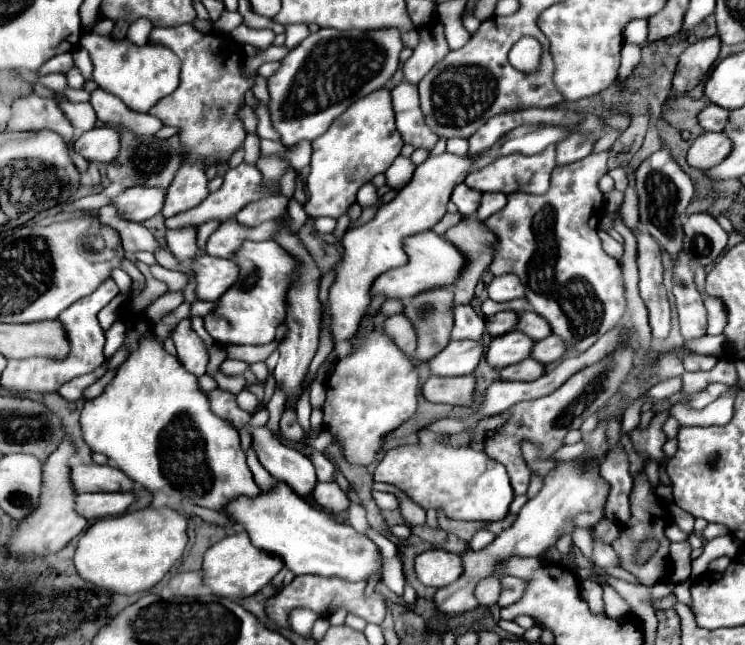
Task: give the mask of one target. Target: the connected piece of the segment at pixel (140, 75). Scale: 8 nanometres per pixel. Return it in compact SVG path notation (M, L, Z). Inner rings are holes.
M85 33L81 37L81 45L89 51L93 61L93 81L107 93L119 97L133 111L149 111L161 97L173 93L179 85L179 59L167 47L149 43L137 47L127 39L115 41L93 33Z

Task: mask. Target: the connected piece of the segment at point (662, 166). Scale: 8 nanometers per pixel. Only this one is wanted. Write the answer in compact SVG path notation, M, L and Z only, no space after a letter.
M663 147L639 165L635 177L637 177L637 191L639 191L641 223L655 237L655 241L661 245L663 251L667 251L671 255L679 255L681 243L683 243L681 219L693 197L693 183L691 183L689 175L671 157L669 149Z

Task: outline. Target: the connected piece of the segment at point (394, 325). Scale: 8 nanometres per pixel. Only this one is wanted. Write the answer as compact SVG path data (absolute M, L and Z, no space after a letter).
M399 313L399 315L385 319L383 331L395 341L395 345L407 357L415 355L415 329L411 329L411 323L407 321L407 317L401 317L401 313Z

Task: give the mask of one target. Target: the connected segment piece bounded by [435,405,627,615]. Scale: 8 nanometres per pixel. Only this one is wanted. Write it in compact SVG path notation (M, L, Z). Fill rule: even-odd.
M627 405L621 411L605 417L597 425L597 429L593 429L589 435L583 437L585 451L577 459L561 463L561 465L557 465L557 469L553 469L549 473L543 489L531 501L527 501L523 505L523 509L519 511L517 521L511 525L511 529L505 529L503 533L499 533L497 539L489 547L463 555L465 579L457 579L453 585L447 585L437 591L435 605L439 611L443 611L445 615L459 615L459 613L479 607L479 603L475 603L475 597L473 597L473 587L477 585L477 581L491 575L491 571L497 567L497 563L503 557L509 557L509 555L541 557L549 547L555 545L555 541L563 533L571 533L571 529L575 525L589 529L589 527L597 525L601 519L605 519L605 503L611 493L611 485L607 485L607 481L601 477L599 461L609 451L607 421L611 421L613 417L621 417L625 409L627 409Z

